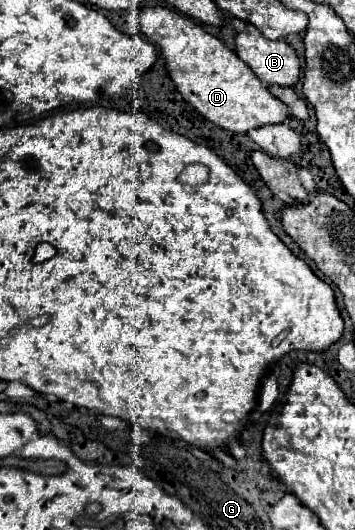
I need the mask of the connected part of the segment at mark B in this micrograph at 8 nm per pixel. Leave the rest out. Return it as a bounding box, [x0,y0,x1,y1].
[236,24,300,86]

